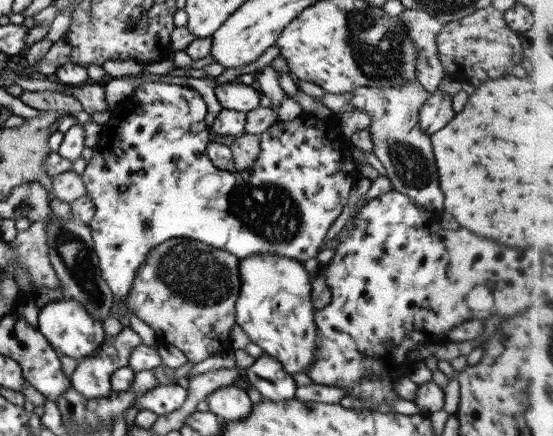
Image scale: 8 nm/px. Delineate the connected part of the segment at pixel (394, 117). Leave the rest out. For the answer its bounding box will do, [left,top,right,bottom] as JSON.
[315,78,442,208]

